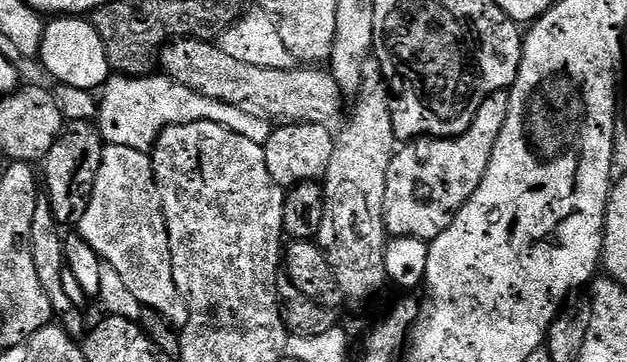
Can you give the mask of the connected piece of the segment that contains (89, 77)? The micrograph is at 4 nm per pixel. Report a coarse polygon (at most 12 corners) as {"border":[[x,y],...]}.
{"border":[[82,16],[47,21],[38,60],[54,79],[91,92],[112,72]]}

